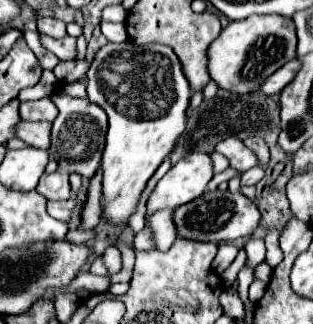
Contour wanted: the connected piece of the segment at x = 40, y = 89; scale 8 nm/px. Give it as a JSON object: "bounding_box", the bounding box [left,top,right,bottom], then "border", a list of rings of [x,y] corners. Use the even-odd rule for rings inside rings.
{"bounding_box":[19,71,57,101],"border":[[[43,71],[41,79],[37,85],[29,87],[29,89],[23,89],[19,93],[19,101],[29,101],[29,99],[43,99],[43,97],[49,97],[55,89],[57,89],[57,77],[53,75],[53,71]]]}

